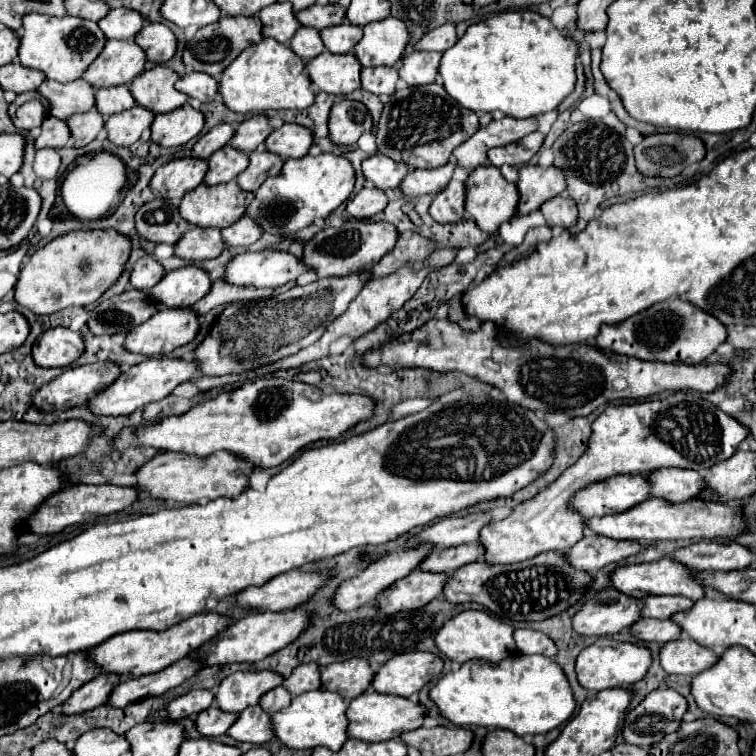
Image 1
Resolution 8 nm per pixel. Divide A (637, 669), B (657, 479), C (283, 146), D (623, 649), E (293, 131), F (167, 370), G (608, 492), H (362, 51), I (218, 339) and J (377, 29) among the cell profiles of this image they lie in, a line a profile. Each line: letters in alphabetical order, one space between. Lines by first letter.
A D
B
C E
F
G
H J
I

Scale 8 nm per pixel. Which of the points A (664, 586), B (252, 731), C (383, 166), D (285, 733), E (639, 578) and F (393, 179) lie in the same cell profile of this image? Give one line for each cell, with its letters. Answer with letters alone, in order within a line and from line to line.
A E
B
C F
D

